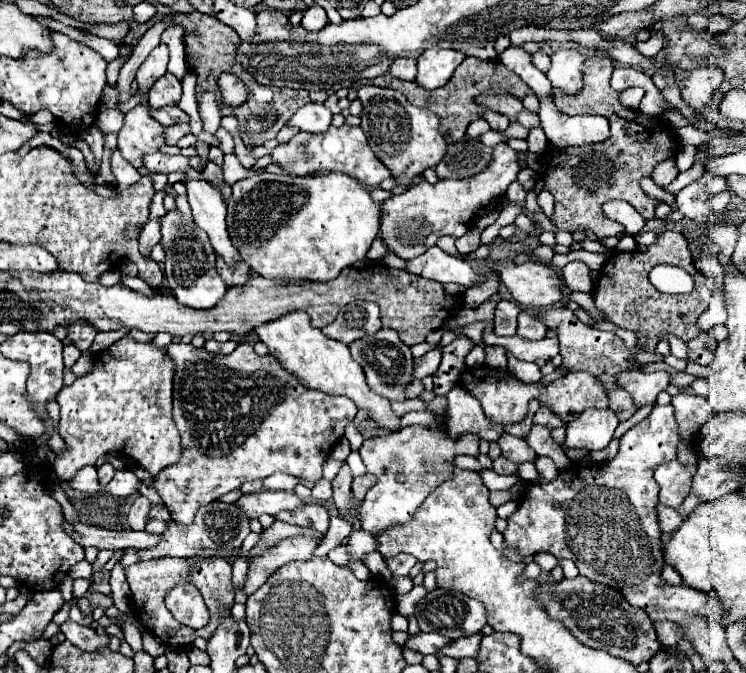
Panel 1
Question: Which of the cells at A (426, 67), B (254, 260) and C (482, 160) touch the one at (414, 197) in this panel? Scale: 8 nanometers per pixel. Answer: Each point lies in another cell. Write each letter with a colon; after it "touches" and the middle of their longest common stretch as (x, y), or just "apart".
A: apart
B: touches (379, 220)
C: touches (474, 174)

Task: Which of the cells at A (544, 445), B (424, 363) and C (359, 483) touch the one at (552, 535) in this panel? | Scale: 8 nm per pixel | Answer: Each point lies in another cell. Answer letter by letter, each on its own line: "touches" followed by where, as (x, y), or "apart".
A: touches (567, 467)
B: apart
C: apart

